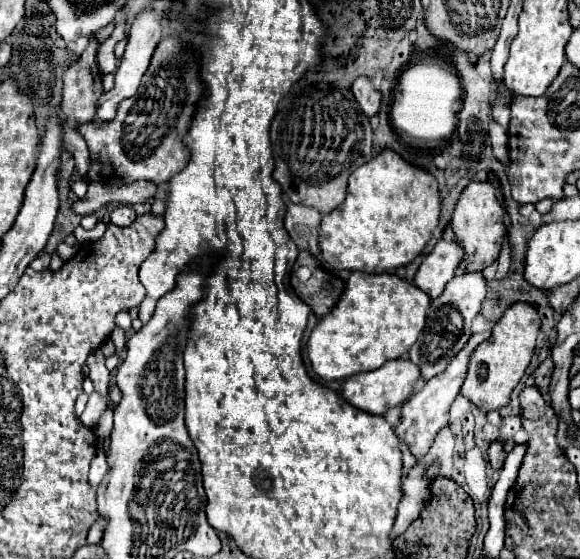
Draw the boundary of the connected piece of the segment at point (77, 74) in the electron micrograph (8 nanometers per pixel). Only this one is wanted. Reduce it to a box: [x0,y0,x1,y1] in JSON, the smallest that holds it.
[62,39,104,129]

